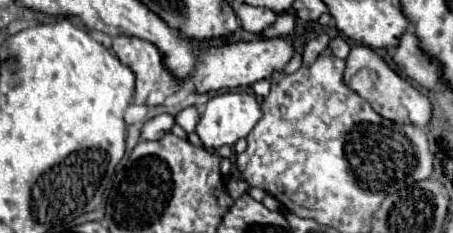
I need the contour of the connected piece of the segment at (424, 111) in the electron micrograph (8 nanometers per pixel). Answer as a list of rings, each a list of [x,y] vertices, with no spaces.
[[[355,45],[345,63],[345,83],[359,97],[363,97],[381,117],[393,123],[411,123],[417,127],[425,127],[431,121],[433,107],[429,99],[421,91],[417,91],[409,81],[401,79],[373,49],[369,49],[367,45]]]

